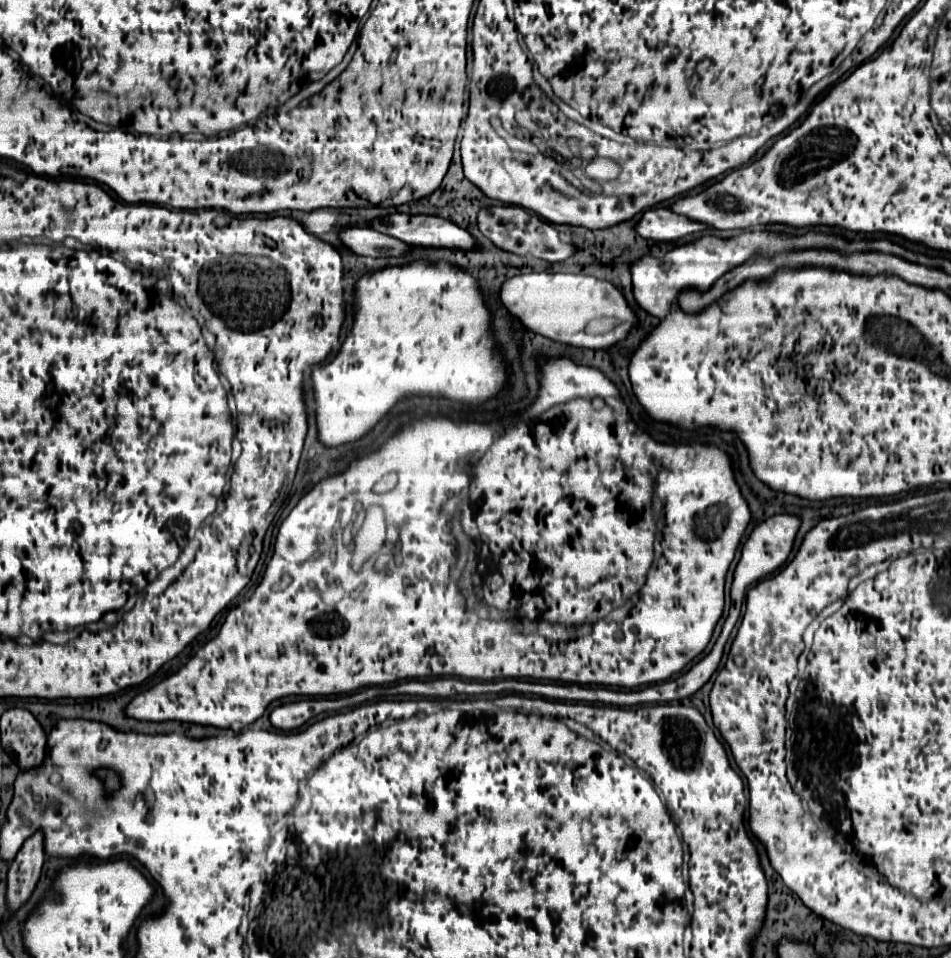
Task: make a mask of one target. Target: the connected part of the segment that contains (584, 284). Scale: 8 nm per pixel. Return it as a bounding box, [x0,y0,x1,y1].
[500,275,638,349]

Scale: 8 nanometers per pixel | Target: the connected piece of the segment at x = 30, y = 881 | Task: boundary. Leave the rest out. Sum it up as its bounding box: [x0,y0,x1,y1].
[8,831,44,911]

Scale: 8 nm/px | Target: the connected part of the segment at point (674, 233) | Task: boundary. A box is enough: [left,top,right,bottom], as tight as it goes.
[638,209,710,241]

